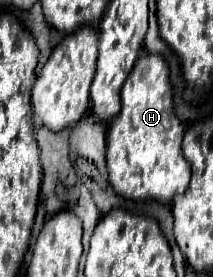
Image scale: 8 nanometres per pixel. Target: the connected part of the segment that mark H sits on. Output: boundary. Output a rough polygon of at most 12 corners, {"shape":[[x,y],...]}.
{"shape":[[142,55],[106,131],[118,195],[186,191],[170,69]]}

